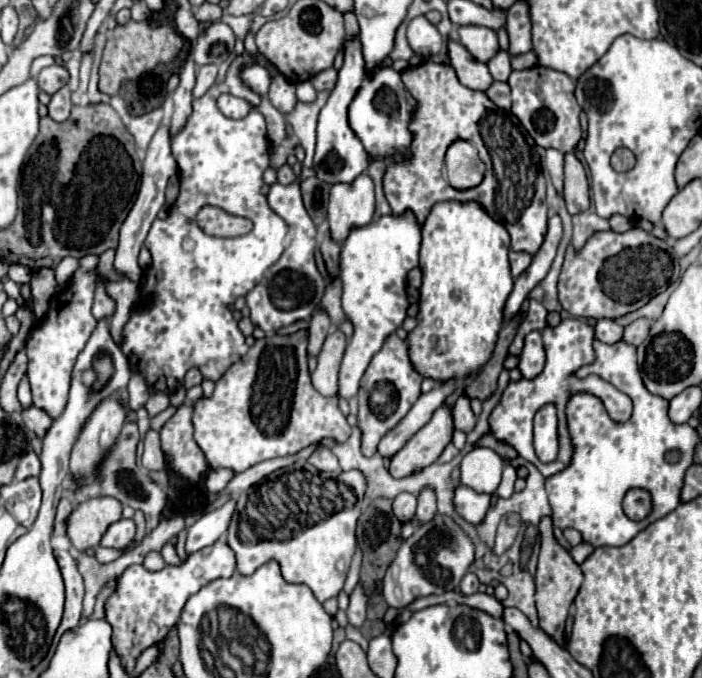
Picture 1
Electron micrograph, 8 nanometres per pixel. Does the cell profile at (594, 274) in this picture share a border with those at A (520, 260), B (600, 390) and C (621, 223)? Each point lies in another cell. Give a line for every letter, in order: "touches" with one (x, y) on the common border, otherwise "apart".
A: apart
B: touches (579, 318)
C: touches (621, 232)

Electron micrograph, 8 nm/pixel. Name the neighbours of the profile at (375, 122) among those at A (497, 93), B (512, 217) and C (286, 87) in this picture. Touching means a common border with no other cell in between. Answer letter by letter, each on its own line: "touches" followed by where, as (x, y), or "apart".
A: apart
B: touches (410, 117)
C: apart

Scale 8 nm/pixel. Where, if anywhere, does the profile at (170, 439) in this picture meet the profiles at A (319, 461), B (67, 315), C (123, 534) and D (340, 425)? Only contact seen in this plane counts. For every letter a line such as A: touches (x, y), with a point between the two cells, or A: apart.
A: apart
B: apart
C: apart
D: touches (194, 439)

